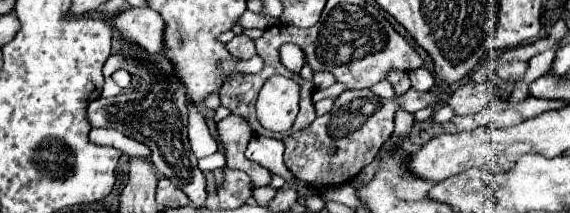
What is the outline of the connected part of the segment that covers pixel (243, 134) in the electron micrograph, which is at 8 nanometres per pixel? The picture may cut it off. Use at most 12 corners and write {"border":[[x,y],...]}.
{"border":[[240,115],[218,123],[226,147],[226,167],[252,177],[254,187],[270,183],[270,171],[246,159],[254,137]]}

